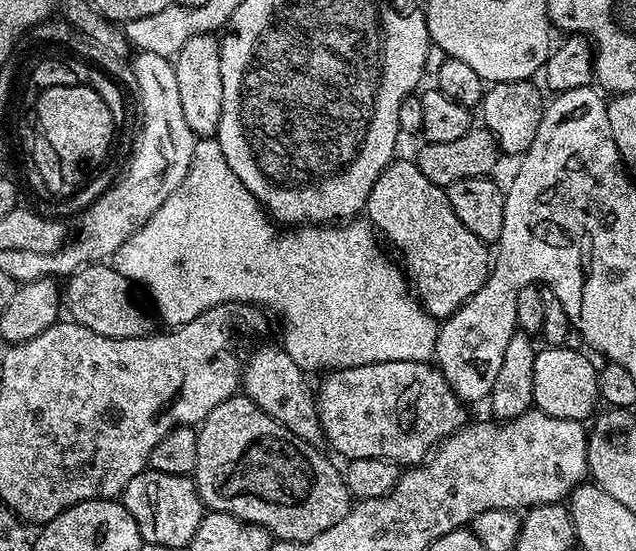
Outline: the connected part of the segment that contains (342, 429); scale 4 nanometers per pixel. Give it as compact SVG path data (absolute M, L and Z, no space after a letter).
M388 361L387 363L371 363L370 365L360 365L350 369L338 369L330 372L329 377L321 385L321 390L316 390L317 414L321 420L321 426L325 432L325 439L328 448L333 448L335 452L342 453L345 459L383 459L384 461L394 461L398 467L412 467L420 465L434 452L435 446L444 441L452 433L462 429L467 423L465 417L466 406L455 395L455 391L447 383L447 379L441 374L436 364L427 361Z

